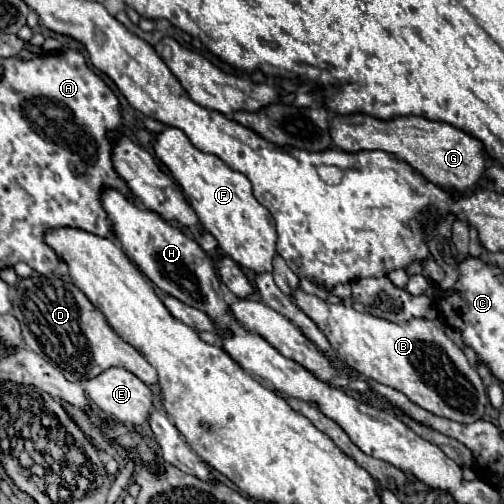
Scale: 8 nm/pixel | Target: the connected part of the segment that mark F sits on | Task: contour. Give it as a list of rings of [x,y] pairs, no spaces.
[[[164,127],[154,141],[156,157],[170,169],[190,207],[196,211],[204,231],[208,231],[238,265],[264,273],[272,271],[272,257],[276,255],[276,229],[270,211],[260,205],[252,193],[252,183],[246,175],[230,169],[222,159],[204,153],[190,143],[186,133],[178,127]]]

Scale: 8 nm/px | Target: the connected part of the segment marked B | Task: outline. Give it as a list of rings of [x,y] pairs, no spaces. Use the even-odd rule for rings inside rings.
[[[300,287],[292,291],[292,297],[348,367],[402,391],[410,401],[434,415],[460,423],[474,423],[484,417],[486,391],[482,379],[470,365],[466,353],[444,333],[442,323],[432,319],[414,319],[406,325],[390,323],[368,313],[358,313],[346,305],[330,305],[316,295],[304,293]]]

